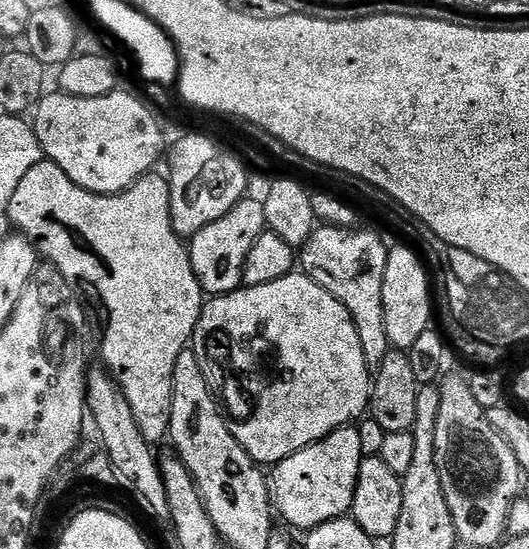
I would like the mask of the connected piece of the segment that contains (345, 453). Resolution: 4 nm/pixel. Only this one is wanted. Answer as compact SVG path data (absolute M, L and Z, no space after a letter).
M351 425L336 429L319 443L308 445L277 463L273 468L274 479L272 475L272 503L281 522L309 533L313 527L349 516L363 458L360 433L357 426Z

